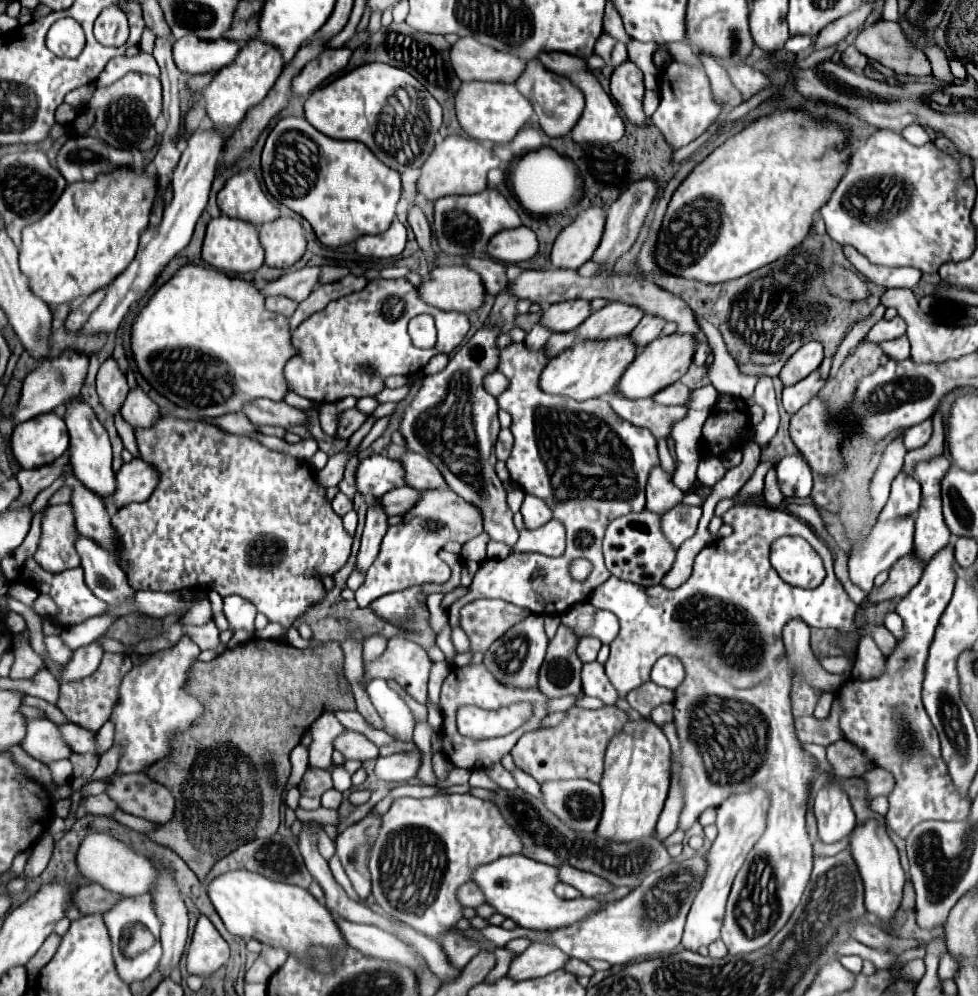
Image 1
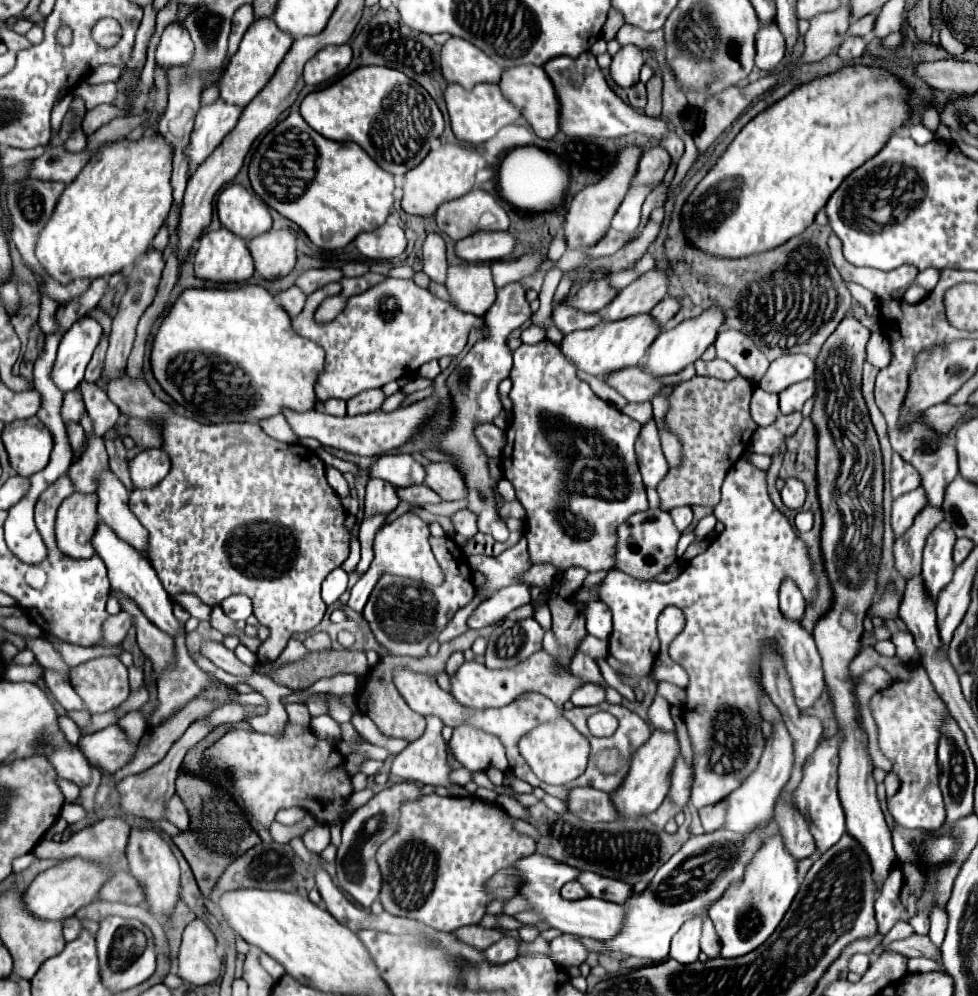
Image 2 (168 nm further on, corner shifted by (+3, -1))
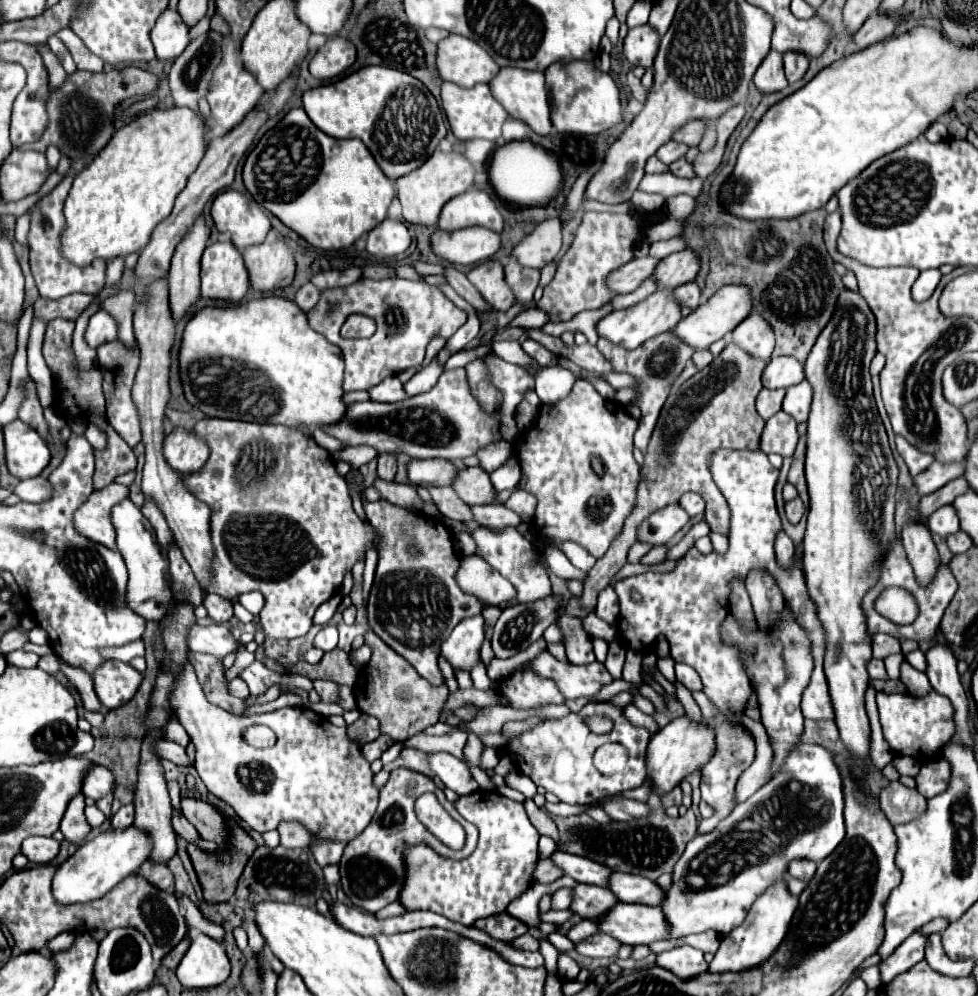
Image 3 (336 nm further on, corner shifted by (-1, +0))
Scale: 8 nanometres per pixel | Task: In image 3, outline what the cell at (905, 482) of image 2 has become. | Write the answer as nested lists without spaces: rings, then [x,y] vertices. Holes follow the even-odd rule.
[[[896,435],[896,449],[902,455],[902,459],[906,461],[912,475],[918,475],[920,471],[928,469],[934,461],[932,455],[920,453],[920,449],[916,449],[914,445],[908,445],[908,441],[904,441],[904,437],[900,437],[900,435]]]

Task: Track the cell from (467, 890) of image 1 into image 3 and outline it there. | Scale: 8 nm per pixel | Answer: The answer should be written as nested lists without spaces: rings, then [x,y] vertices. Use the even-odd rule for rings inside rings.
[[[542,859],[542,861],[538,861],[538,867],[534,871],[534,881],[538,881],[538,883],[554,883],[562,875],[564,873],[560,873],[560,869],[556,869],[556,865],[552,865],[552,859]]]

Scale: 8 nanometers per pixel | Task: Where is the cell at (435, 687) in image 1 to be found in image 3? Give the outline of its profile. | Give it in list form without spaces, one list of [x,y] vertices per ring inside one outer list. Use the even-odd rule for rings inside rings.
[[[428,753],[432,777],[438,777],[448,789],[458,795],[468,795],[478,789],[478,783],[470,775],[470,769],[450,753]]]

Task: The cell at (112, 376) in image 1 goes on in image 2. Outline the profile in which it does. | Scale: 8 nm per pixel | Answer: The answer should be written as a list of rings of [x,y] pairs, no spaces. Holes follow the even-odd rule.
[[[152,250],[150,254],[146,254],[136,266],[134,270],[130,272],[128,276],[128,292],[124,294],[122,298],[122,304],[118,308],[118,314],[114,316],[112,320],[112,332],[110,332],[110,346],[108,346],[108,352],[106,352],[106,360],[104,360],[104,368],[102,368],[102,376],[106,384],[110,384],[112,380],[120,378],[126,370],[126,360],[128,360],[128,354],[130,354],[130,348],[132,348],[132,342],[134,342],[134,336],[136,336],[136,324],[142,316],[142,312],[152,304],[152,298],[156,294],[156,288],[160,284],[160,274],[162,274],[162,268],[164,268],[164,260],[162,260],[162,254],[158,250]]]

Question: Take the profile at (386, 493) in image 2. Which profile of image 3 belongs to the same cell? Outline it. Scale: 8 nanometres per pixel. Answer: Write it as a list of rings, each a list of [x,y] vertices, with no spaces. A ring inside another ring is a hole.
[[[380,453],[378,455],[378,475],[380,479],[392,481],[396,475],[396,453]]]

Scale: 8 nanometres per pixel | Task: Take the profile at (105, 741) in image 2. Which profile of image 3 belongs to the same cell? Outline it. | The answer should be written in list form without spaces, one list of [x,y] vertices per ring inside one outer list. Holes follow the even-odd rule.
[[[158,741],[156,751],[158,751],[158,755],[160,755],[162,759],[168,759],[168,761],[172,761],[172,763],[178,765],[178,767],[194,767],[194,763],[190,761],[190,757],[186,755],[186,749],[180,747],[178,743]]]

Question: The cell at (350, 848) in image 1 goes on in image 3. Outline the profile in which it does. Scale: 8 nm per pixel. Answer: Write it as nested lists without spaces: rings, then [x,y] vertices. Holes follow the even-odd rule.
[[[398,767],[390,773],[388,783],[380,789],[380,805],[378,805],[370,825],[364,829],[364,833],[360,837],[350,841],[344,849],[344,855],[342,855],[342,861],[340,861],[342,891],[346,893],[346,897],[356,907],[360,907],[368,913],[376,913],[382,907],[386,907],[388,903],[396,901],[398,895],[400,895],[400,889],[404,887],[404,849],[418,845],[418,843],[426,843],[436,853],[440,853],[440,857],[464,859],[476,849],[476,841],[478,841],[478,829],[472,823],[468,823],[464,817],[460,817],[454,803],[450,803],[446,799],[444,791],[440,787],[436,787],[432,777]],[[424,793],[434,793],[438,797],[438,801],[442,801],[442,807],[464,827],[464,831],[466,831],[464,849],[460,849],[460,851],[448,849],[418,821],[412,805]]]

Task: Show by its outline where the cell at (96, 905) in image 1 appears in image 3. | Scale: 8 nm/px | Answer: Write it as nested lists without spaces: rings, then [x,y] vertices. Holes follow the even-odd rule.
[[[150,861],[142,863],[138,869],[138,875],[142,875],[144,879],[148,879],[150,883],[154,883],[160,889],[174,889],[174,875],[168,869],[168,865],[152,865]]]

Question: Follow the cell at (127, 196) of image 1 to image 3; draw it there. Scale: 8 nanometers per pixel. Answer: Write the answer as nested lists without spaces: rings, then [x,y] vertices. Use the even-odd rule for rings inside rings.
[[[184,107],[152,109],[120,127],[110,143],[94,157],[94,161],[74,177],[70,195],[66,199],[66,231],[62,235],[62,255],[74,265],[84,267],[90,265],[94,257],[110,261],[118,255],[144,249],[154,227],[170,215],[172,203],[176,195],[186,187],[188,175],[202,161],[208,147],[208,133],[208,123],[192,109]]]

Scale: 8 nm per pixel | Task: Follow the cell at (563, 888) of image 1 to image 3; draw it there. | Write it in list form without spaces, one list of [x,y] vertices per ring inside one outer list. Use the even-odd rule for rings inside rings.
[[[576,885],[574,887],[574,901],[572,909],[582,917],[582,919],[596,919],[602,917],[612,905],[618,905],[616,897],[612,897],[612,891],[606,887],[596,887],[596,885]]]

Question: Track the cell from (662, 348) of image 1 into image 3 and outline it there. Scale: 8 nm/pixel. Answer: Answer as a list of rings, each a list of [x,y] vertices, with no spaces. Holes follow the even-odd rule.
[[[724,285],[724,289],[718,289],[704,305],[694,309],[688,317],[684,317],[674,333],[694,349],[708,349],[714,341],[726,337],[730,331],[734,331],[744,317],[748,317],[752,311],[752,295],[748,293],[746,285]]]

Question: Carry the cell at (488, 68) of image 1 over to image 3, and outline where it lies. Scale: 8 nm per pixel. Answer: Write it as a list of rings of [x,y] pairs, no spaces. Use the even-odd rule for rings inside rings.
[[[448,35],[438,43],[436,67],[442,81],[460,87],[474,87],[476,83],[490,83],[500,67],[488,53],[462,35]]]

